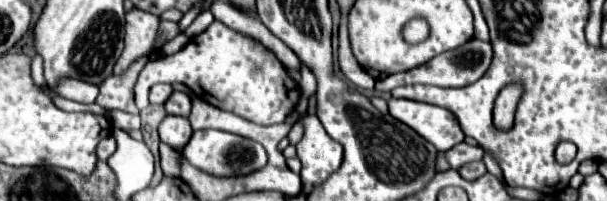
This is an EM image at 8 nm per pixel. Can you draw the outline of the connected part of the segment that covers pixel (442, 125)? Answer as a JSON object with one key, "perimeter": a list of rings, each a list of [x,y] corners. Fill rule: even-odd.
{"perimeter":[[[388,99],[388,111],[398,121],[412,127],[418,135],[428,139],[438,151],[448,151],[460,141],[464,141],[464,133],[456,121],[456,117],[442,107],[406,101],[406,99]]]}

